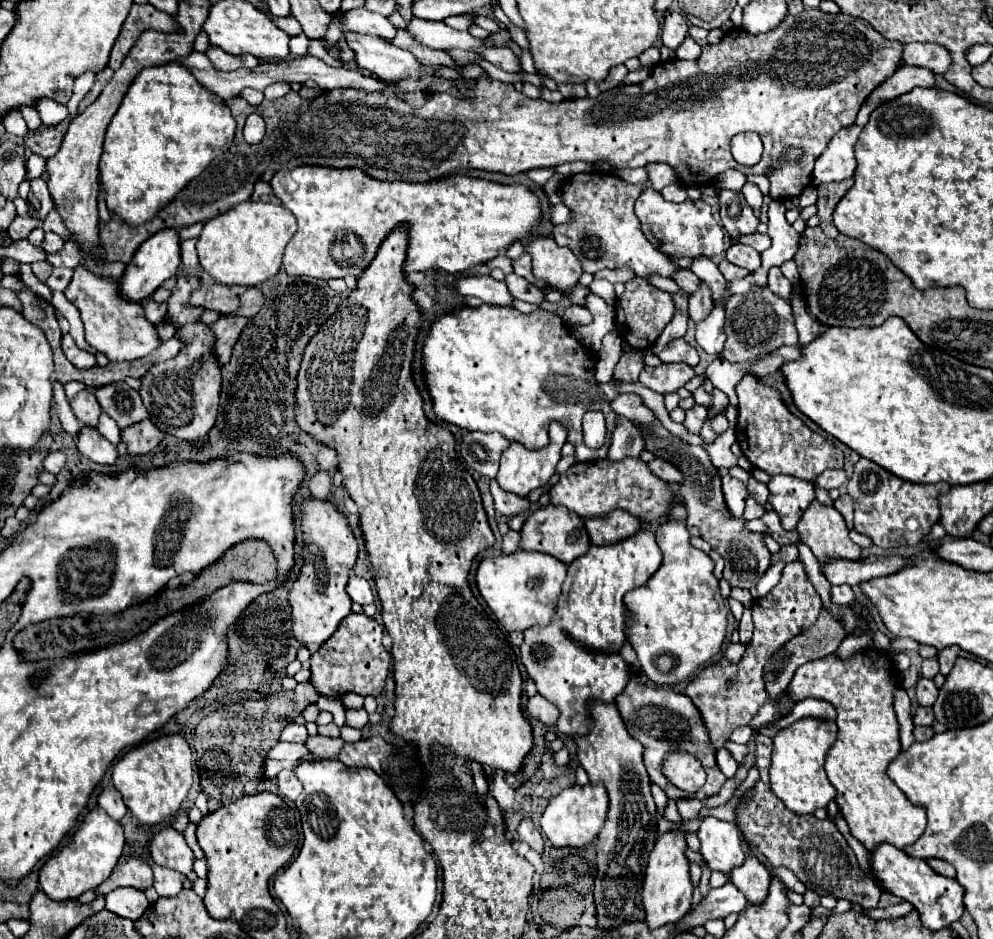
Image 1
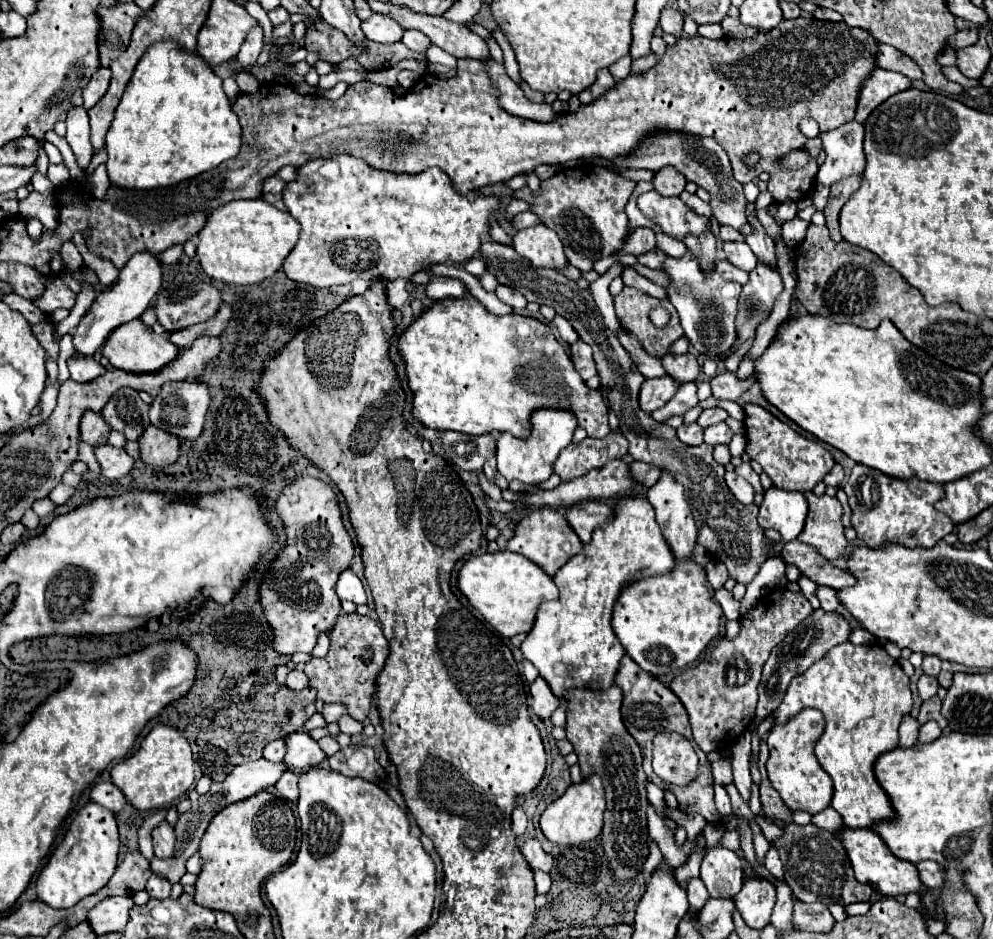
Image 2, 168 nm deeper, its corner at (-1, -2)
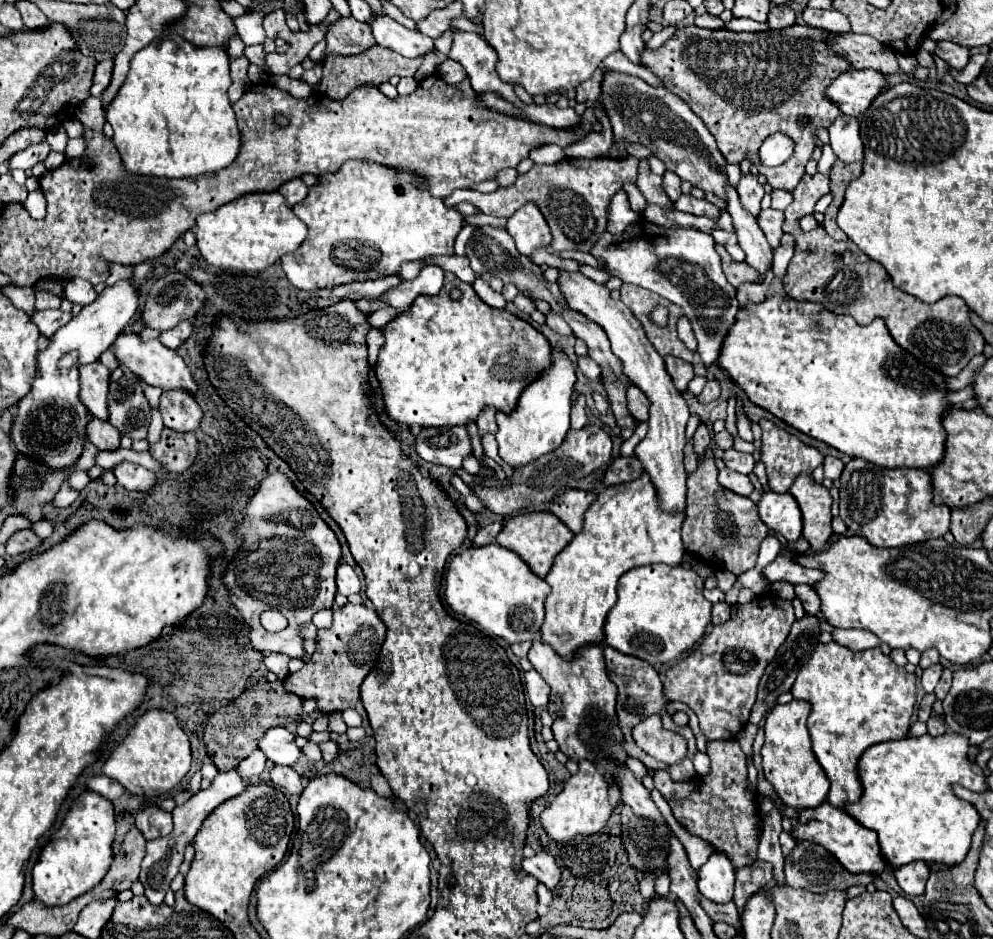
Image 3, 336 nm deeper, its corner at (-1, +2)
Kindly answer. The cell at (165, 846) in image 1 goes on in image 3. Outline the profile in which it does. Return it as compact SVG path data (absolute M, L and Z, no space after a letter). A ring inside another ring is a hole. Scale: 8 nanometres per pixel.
M148 806L136 816L136 828L146 840L156 840L172 832L172 814L160 810L158 806Z

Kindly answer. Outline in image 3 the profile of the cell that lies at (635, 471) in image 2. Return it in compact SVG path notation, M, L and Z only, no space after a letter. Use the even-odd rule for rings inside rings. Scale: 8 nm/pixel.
M618 456L612 460L606 476L604 476L604 482L608 486L612 484L626 484L626 482L632 482L636 478L640 478L644 472L644 466L642 462L636 458L636 456Z

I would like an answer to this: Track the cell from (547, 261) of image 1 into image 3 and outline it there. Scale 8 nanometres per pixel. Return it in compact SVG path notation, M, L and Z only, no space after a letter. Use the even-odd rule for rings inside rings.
M524 204L506 224L508 234L514 238L520 254L530 256L538 248L548 248L552 244L552 232L542 216L542 212L532 204Z

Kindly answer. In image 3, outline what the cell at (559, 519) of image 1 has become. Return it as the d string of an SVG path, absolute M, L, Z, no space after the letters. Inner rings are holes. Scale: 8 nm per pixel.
M528 512L528 514L520 514L508 520L508 524L502 528L502 532L498 534L496 542L512 552L516 552L524 562L528 562L528 566L532 568L534 574L538 574L540 578L544 578L552 566L552 560L556 558L556 554L560 554L560 550L564 546L568 546L568 542L572 542L574 532L568 530L556 516L552 516L550 512Z

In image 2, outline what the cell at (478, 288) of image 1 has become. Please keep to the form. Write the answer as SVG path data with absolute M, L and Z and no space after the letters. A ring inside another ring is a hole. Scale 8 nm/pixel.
M432 276L430 282L426 284L424 294L432 300L442 300L448 296L464 296L466 294L466 286L460 280L452 280L452 278L442 278L442 276Z

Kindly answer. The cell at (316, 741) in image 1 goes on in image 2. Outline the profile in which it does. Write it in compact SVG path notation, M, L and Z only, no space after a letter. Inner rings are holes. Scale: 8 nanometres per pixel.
M304 732L288 734L284 742L286 742L284 764L296 772L308 772L310 768L316 768L322 760L326 760L326 754L320 750L320 746Z

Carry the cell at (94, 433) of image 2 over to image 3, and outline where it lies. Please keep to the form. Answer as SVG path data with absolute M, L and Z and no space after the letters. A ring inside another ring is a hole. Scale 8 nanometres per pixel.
M92 418L88 422L88 440L98 450L116 450L120 446L120 432L108 420Z

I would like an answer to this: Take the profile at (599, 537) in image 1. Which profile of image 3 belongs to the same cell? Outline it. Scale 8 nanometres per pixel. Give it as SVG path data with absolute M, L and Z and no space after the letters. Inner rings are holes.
M566 490L558 500L552 502L550 512L556 514L574 534L584 528L584 514L592 506L596 496L584 490Z

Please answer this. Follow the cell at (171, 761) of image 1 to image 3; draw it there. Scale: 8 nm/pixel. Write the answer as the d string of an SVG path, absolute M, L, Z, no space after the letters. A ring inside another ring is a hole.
M150 710L138 718L138 722L122 740L122 744L112 750L102 772L108 778L120 782L126 788L126 792L134 796L156 798L178 788L182 778L188 774L190 766L190 738L186 736L178 720L166 710Z

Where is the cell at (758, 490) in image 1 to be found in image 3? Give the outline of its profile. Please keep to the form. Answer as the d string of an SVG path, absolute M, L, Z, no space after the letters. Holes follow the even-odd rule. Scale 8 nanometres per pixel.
M734 448L726 450L724 452L724 462L730 470L736 470L740 474L750 474L754 470L754 458L752 454L744 454L744 452L738 452Z

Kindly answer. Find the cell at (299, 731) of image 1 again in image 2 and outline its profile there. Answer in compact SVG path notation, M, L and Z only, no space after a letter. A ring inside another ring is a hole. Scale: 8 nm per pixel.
M276 740L276 742L270 742L266 748L264 748L264 754L262 758L270 760L270 762L282 762L284 758L284 740Z

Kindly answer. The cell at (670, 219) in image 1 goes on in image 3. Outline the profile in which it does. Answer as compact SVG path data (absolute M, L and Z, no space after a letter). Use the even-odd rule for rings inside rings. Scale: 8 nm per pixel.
M640 166L640 176L638 176L638 180L636 180L636 186L638 186L638 190L644 194L644 198L646 198L646 202L648 204L656 204L656 206L660 206L660 208L664 208L664 210L674 210L674 202L664 194L664 188L662 188L662 178L660 176L656 176L656 174L652 174L650 170L648 170L648 166Z

